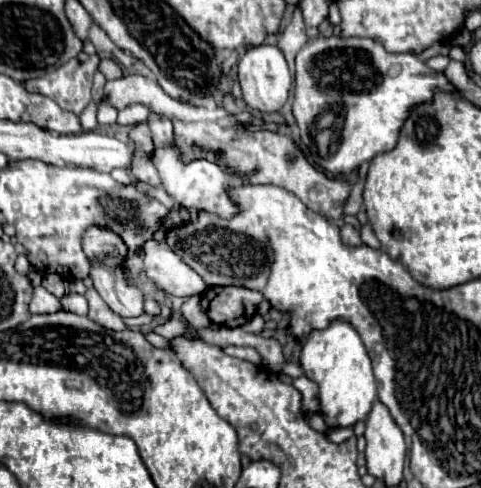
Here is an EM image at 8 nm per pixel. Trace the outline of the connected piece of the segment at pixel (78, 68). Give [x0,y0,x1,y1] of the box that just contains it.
[23,53,99,115]

